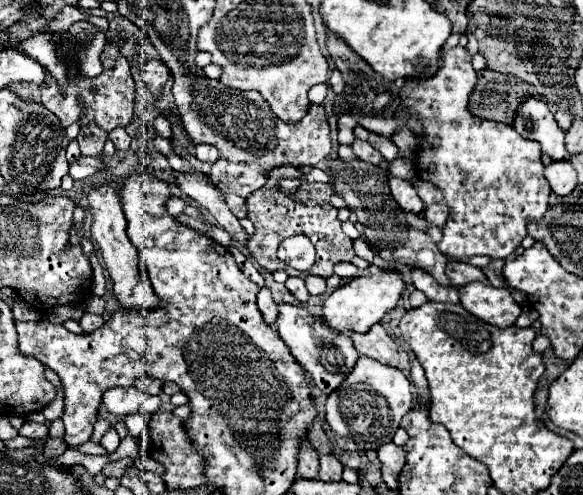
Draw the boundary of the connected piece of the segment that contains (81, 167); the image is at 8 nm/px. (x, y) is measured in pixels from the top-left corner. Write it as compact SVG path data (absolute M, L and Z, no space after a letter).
M80 155L80 159L76 163L70 165L70 171L68 175L74 179L74 181L80 181L80 179L86 179L86 177L92 177L94 173L106 169L104 161L100 157L86 157L86 155Z

